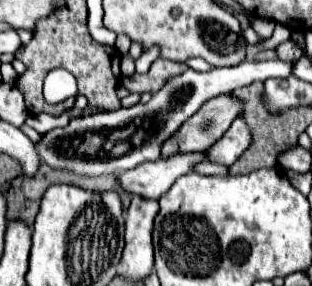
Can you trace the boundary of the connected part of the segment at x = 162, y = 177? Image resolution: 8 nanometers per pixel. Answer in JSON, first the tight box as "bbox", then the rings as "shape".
{"bbox":[119,152,207,200],"shape":[[[203,152],[173,154],[169,158],[159,158],[155,162],[145,162],[133,170],[125,170],[119,174],[119,180],[127,192],[141,194],[141,198],[159,200],[179,176],[193,172],[195,164],[205,160],[207,156]]]}

